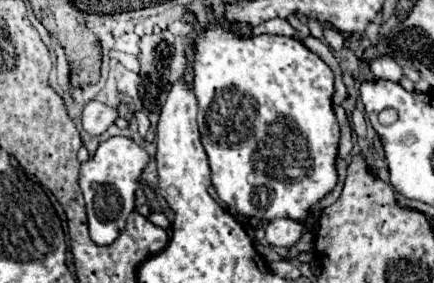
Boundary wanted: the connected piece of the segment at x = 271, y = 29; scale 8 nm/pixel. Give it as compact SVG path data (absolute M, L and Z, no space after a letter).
M268 19L262 21L258 27L254 27L252 31L254 35L262 35L262 33L274 33L274 35L286 35L286 37L298 37L298 31L286 21L286 19Z

